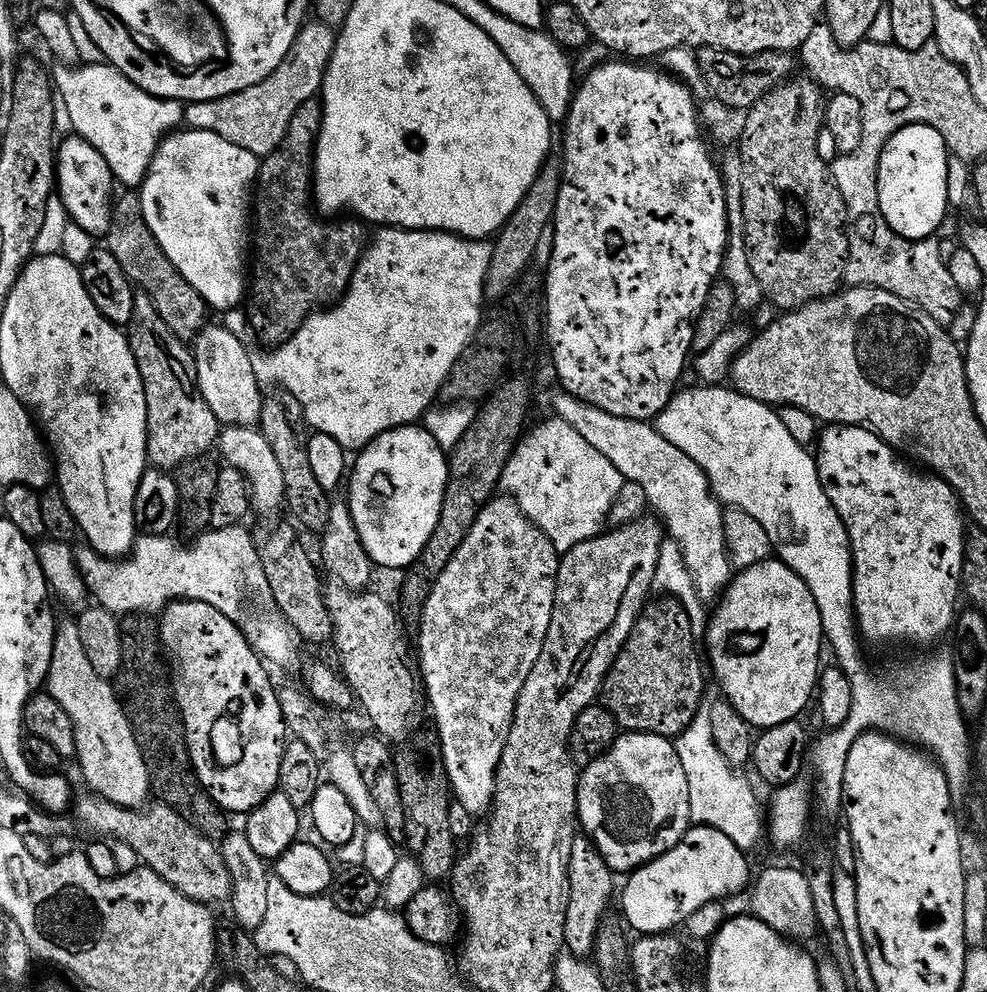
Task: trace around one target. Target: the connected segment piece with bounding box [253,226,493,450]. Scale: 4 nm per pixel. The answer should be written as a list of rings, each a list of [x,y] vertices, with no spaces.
[[[381,227],[376,237],[371,237],[370,243],[365,247],[352,281],[348,283],[348,290],[339,301],[327,310],[317,310],[305,320],[304,325],[294,333],[287,342],[279,345],[268,356],[265,364],[254,363],[253,370],[261,385],[277,384],[277,389],[288,392],[301,404],[303,423],[312,427],[313,433],[321,432],[334,442],[338,442],[345,450],[364,449],[374,438],[386,434],[395,428],[407,428],[423,421],[429,408],[437,403],[438,397],[444,391],[444,383],[454,370],[454,362],[466,351],[472,343],[477,332],[482,327],[480,320],[480,307],[486,304],[484,295],[484,280],[490,270],[493,245],[479,240],[463,240],[460,236],[451,236],[448,232],[421,232],[407,228]]]

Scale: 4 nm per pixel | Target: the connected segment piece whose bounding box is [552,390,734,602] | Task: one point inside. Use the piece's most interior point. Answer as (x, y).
(676, 487)

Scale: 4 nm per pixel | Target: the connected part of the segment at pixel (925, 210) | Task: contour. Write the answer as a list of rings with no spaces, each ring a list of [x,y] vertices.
[[[908,125],[888,138],[879,162],[879,210],[900,237],[918,241],[937,235],[947,210],[950,210],[949,157],[942,134],[929,125]]]

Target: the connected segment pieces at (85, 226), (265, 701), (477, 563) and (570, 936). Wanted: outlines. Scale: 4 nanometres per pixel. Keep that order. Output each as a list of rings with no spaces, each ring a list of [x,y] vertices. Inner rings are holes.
[[[70,136],[70,139],[57,149],[54,182],[58,199],[65,206],[71,223],[80,227],[94,240],[105,239],[111,226],[114,181],[112,171],[98,150],[94,150],[80,137]]]
[[[181,600],[169,603],[159,613],[158,619],[158,639],[161,649],[170,657],[170,683],[176,711],[179,712],[180,723],[184,726],[192,770],[208,792],[209,798],[219,808],[223,808],[225,813],[253,812],[279,789],[279,770],[286,745],[282,706],[279,705],[277,689],[272,689],[272,680],[267,672],[269,669],[249,644],[245,629],[241,625],[239,628],[233,617],[214,606],[208,606],[206,602]],[[226,676],[236,676],[236,682],[228,686]]]
[[[487,511],[478,514],[472,529],[466,534],[462,546],[452,555],[452,561],[431,581],[428,589],[428,600],[422,606],[420,616],[420,672],[422,688],[428,691],[428,704],[432,707],[432,716],[436,719],[435,735],[438,737],[438,752],[444,755],[442,771],[448,777],[451,795],[472,816],[483,817],[491,809],[496,799],[496,771],[508,741],[508,735],[514,722],[514,710],[518,702],[518,694],[522,686],[526,686],[526,678],[530,678],[530,670],[534,670],[534,662],[542,654],[542,646],[546,642],[546,634],[550,630],[550,622],[556,605],[556,579],[560,569],[561,553],[554,550],[548,538],[538,531],[524,516],[488,516]]]
[[[578,836],[572,842],[567,878],[568,904],[564,945],[571,955],[586,958],[595,951],[597,934],[607,917],[616,878],[612,868],[602,858],[601,852],[585,836]]]

